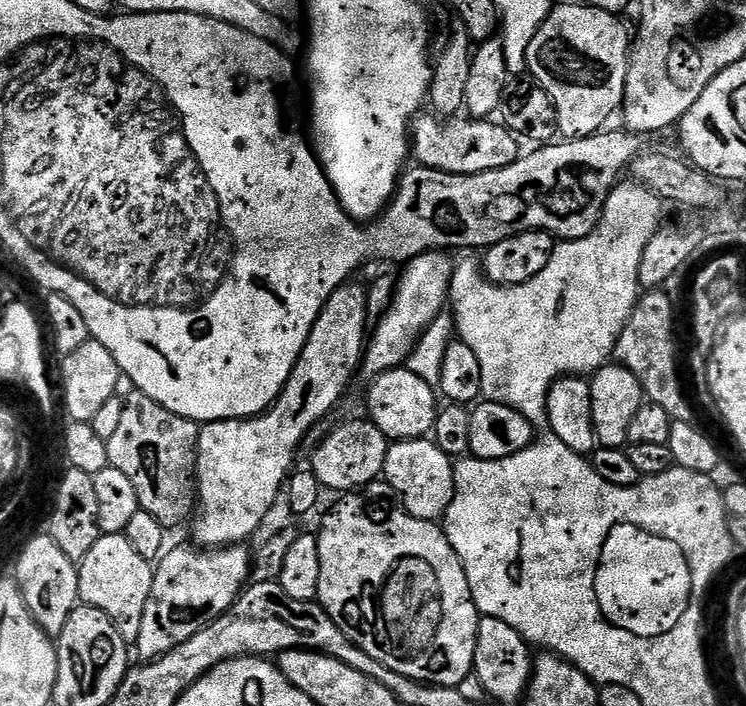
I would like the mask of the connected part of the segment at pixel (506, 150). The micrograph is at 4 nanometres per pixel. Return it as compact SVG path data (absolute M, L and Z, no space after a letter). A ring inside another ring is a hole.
M421 115L410 133L410 152L417 165L439 172L469 176L502 170L522 155L521 141L516 133L499 122L491 124L492 120L488 118L462 120L463 118L443 119L429 115Z

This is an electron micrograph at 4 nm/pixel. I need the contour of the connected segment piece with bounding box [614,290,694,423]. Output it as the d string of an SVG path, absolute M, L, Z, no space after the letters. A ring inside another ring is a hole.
M648 290L636 301L632 317L626 322L622 334L616 339L615 363L622 365L642 386L651 403L662 406L673 421L693 423L692 408L680 381L680 364L676 361L676 312L672 300L664 290Z

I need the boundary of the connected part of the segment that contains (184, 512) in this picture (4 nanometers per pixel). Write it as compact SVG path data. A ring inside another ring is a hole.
M137 391L124 400L118 430L114 430L107 440L109 465L130 478L138 493L140 510L154 514L166 530L172 530L188 519L191 521L197 511L196 447L200 429L197 421L182 418Z

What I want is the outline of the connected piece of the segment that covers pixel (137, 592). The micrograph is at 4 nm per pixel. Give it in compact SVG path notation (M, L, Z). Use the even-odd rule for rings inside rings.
M104 534L101 535L98 542L94 542L94 550L90 550L90 554L86 554L86 558L79 561L78 571L80 573L81 601L89 608L102 610L102 614L106 614L112 619L118 634L122 634L124 641L129 646L135 645L138 630L142 626L142 614L146 610L146 602L150 598L153 565L146 558L142 558L142 554L138 554L138 550L134 550L134 546L130 546L130 542L123 534L118 536Z

